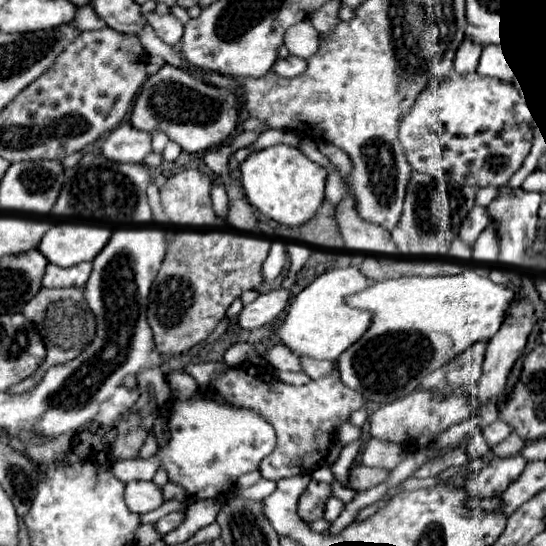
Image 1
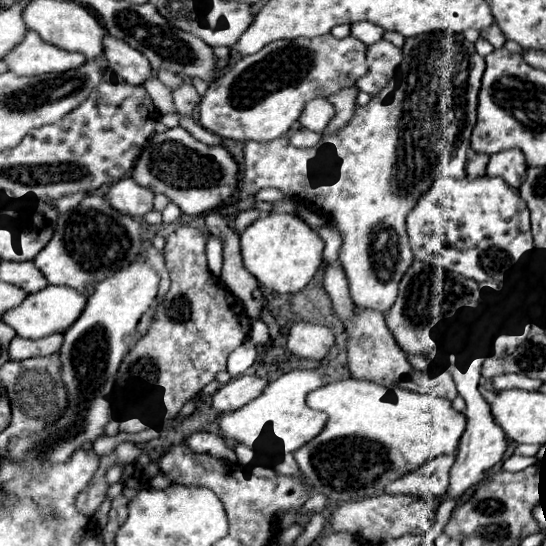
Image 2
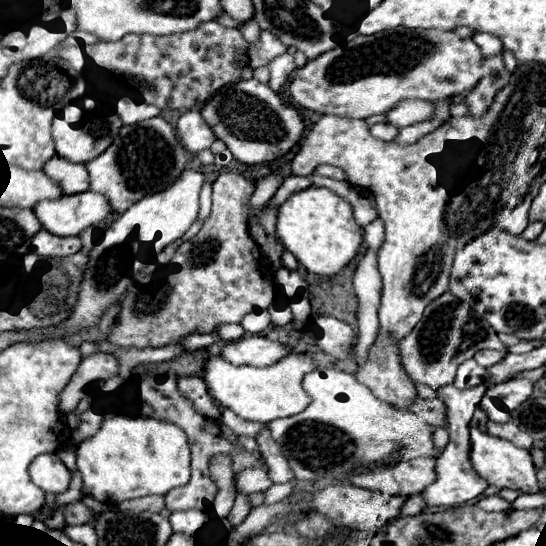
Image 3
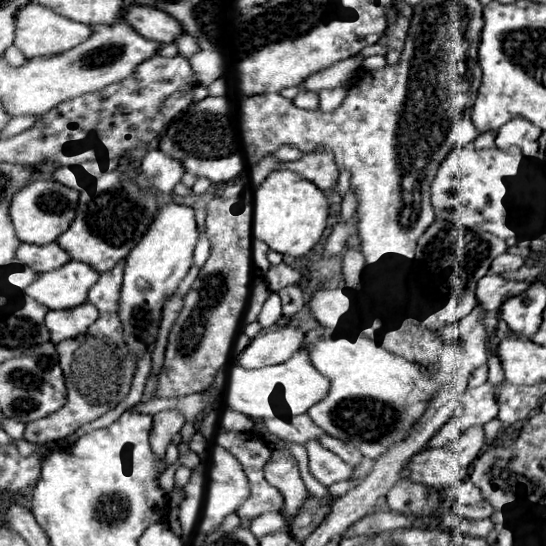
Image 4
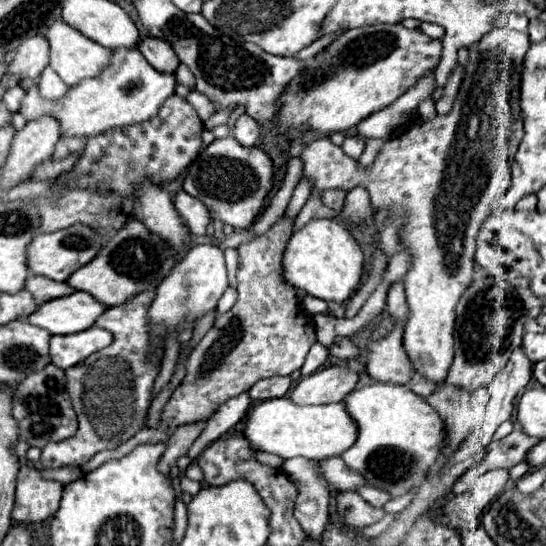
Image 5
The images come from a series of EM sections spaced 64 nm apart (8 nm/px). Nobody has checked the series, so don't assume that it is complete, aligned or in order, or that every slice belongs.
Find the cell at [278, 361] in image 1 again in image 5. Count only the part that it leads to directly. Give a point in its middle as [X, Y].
[335, 472]

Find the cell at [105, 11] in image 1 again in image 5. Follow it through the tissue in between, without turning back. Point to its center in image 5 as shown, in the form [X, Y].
[160, 55]

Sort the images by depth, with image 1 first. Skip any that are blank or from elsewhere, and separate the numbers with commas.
1, 2, 3, 4, 5

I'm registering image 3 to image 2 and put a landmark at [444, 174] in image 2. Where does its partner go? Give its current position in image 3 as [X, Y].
[506, 216]

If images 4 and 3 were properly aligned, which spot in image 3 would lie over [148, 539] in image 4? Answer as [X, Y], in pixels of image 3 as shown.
[44, 465]

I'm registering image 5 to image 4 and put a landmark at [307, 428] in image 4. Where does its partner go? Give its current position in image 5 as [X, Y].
[338, 471]

